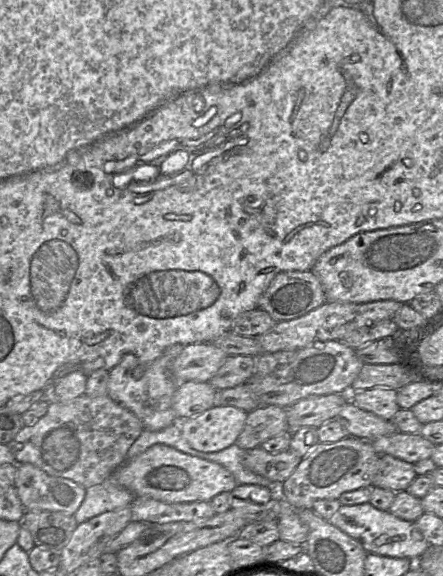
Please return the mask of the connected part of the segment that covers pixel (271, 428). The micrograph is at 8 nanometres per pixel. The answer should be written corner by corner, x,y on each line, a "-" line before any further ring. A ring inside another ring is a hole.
276,405
260,406
248,413
244,428
235,443
249,450
289,430
287,409

